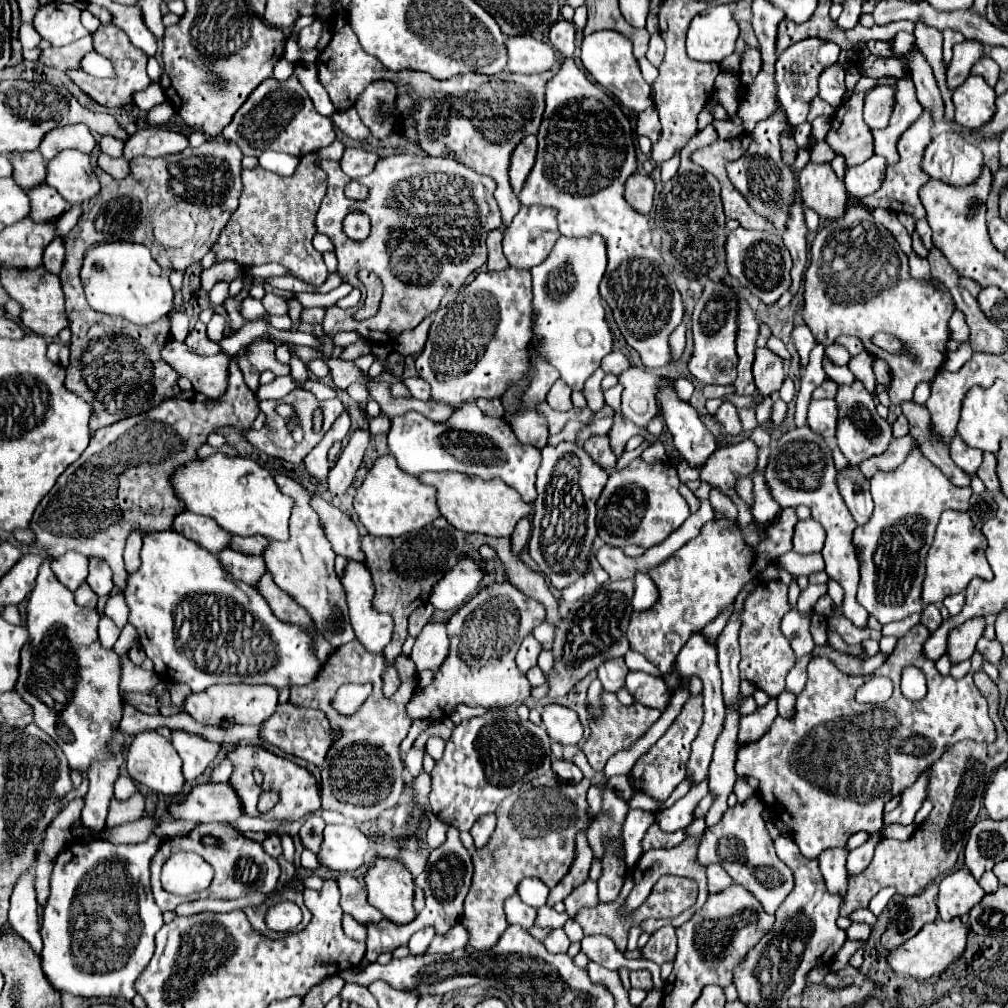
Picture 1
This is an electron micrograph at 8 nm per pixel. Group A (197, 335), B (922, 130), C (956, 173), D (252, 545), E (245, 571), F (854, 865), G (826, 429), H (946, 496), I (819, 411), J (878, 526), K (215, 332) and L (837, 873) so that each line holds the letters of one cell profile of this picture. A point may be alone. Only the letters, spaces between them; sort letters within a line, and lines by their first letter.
A
B
C
D
E
F
G I
H J
K
L

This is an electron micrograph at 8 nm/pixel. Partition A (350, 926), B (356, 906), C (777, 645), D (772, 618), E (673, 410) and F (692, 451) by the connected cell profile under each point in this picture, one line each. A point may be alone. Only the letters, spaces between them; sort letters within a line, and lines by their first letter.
A
B
C D
E F

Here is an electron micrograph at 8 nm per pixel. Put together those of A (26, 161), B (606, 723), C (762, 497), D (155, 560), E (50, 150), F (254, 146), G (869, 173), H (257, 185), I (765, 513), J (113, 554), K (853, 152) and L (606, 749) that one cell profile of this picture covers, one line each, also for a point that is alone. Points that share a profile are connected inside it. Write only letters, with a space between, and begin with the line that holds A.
A
B L
C I
D
E
F
G
H
J
K

